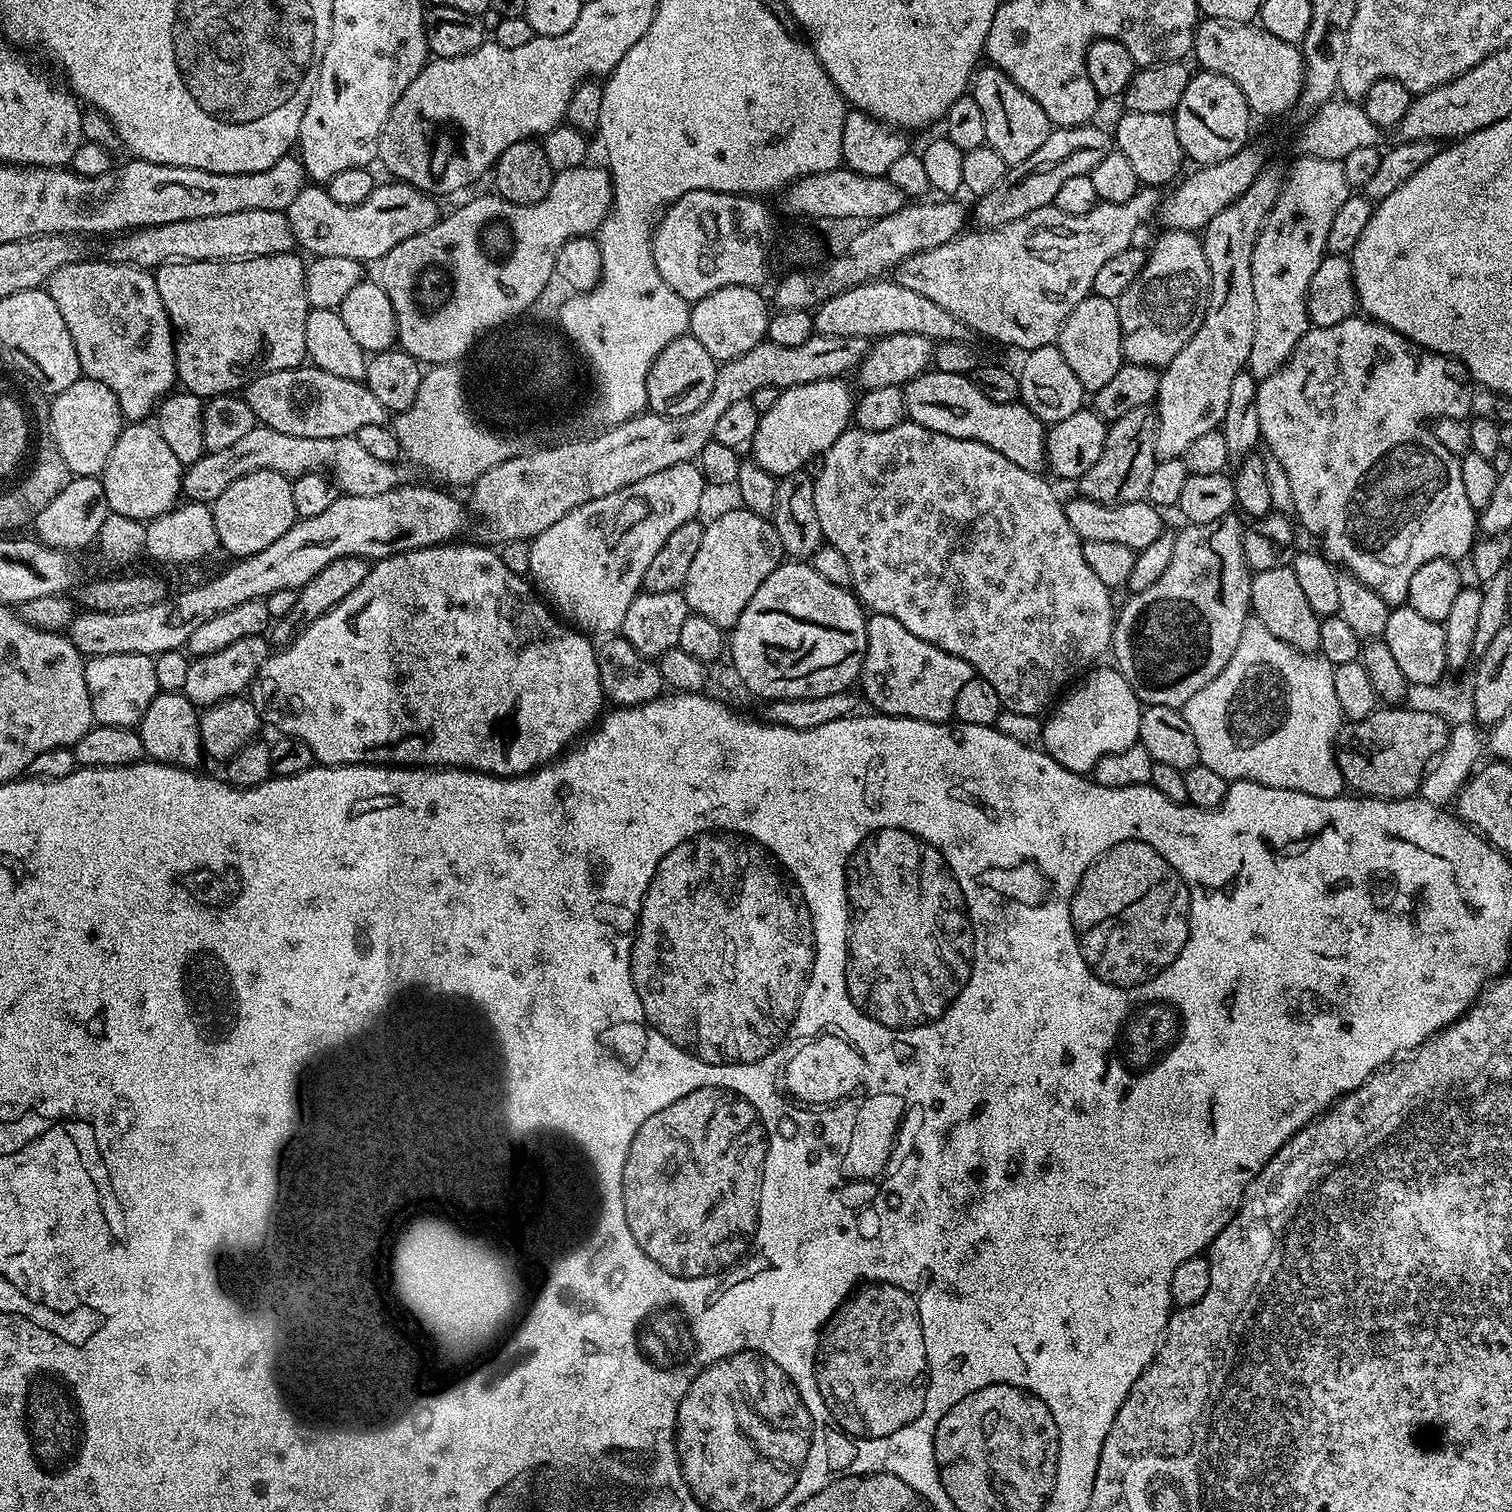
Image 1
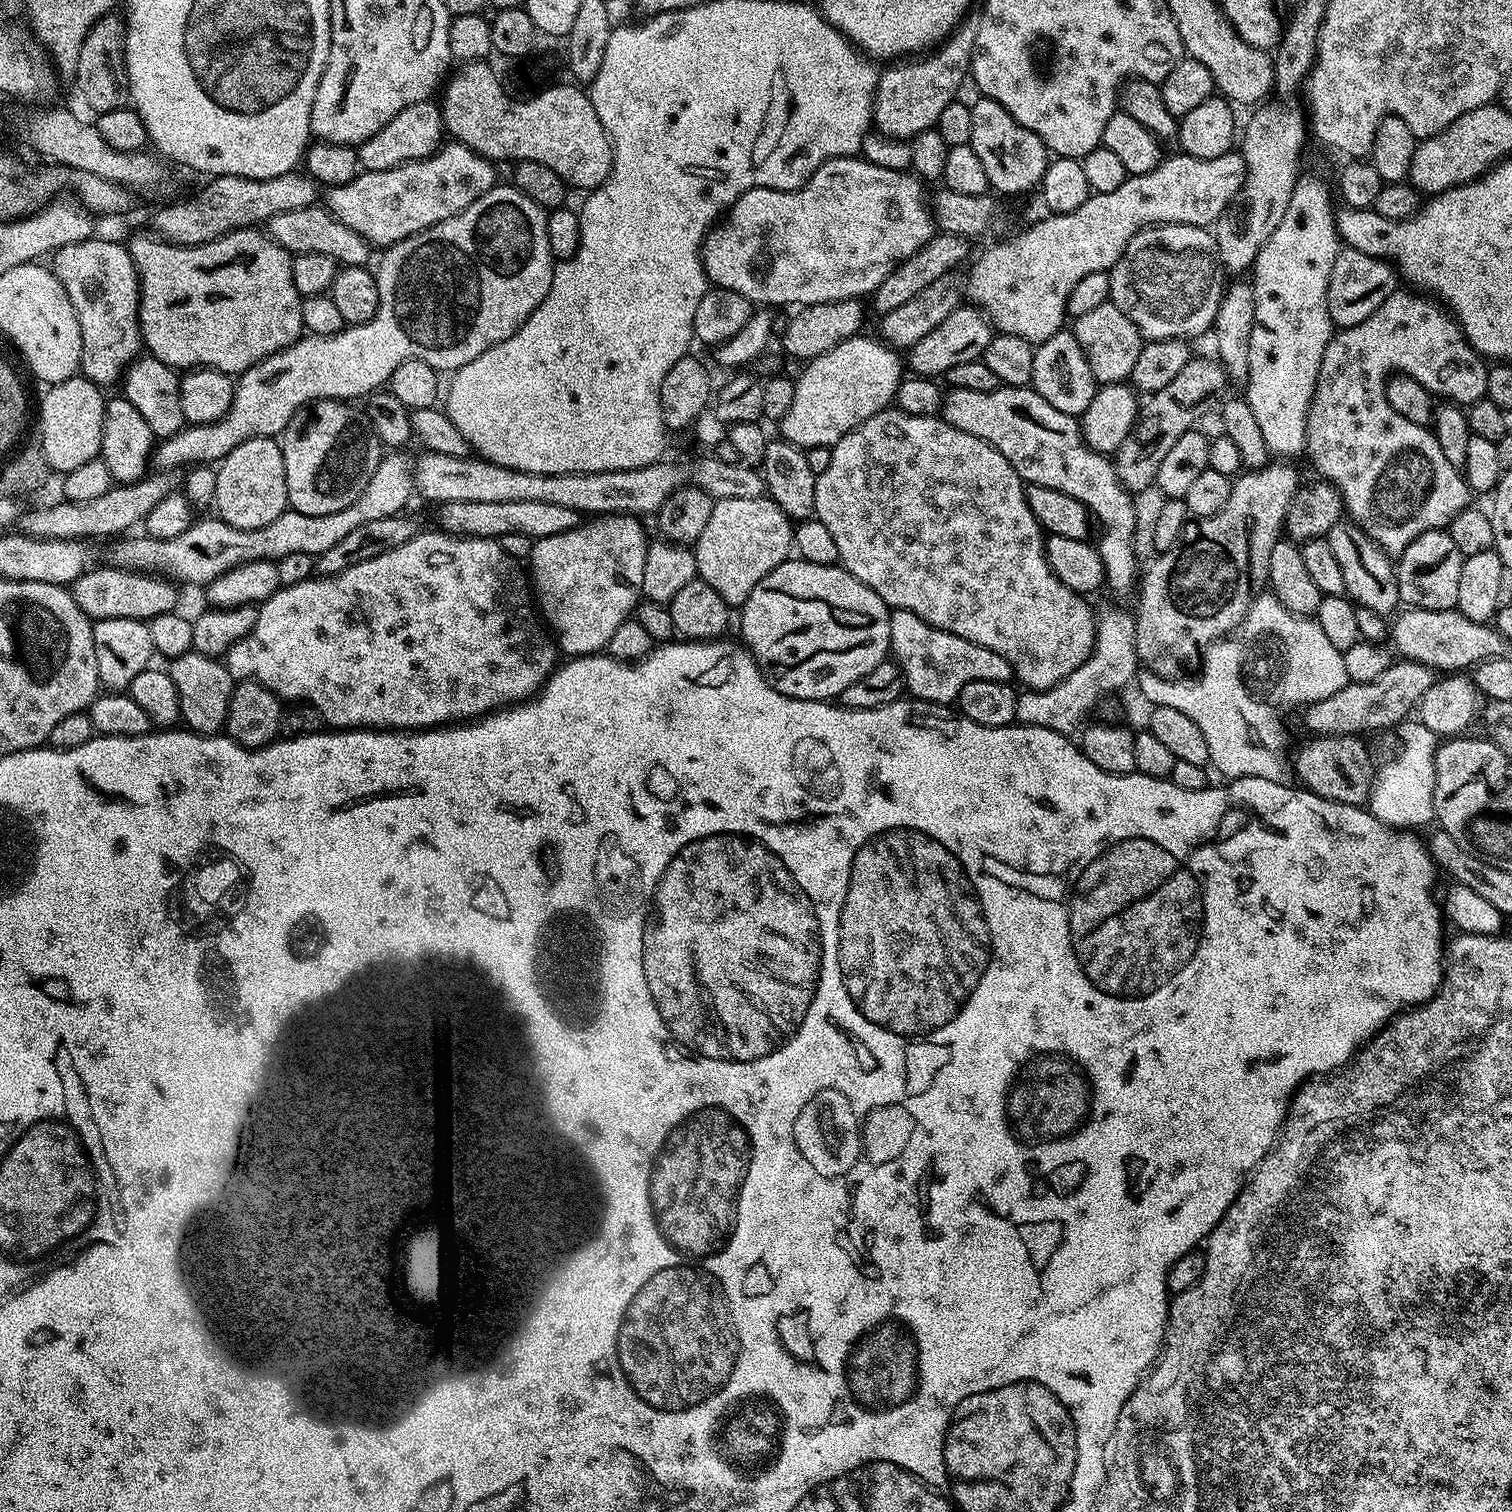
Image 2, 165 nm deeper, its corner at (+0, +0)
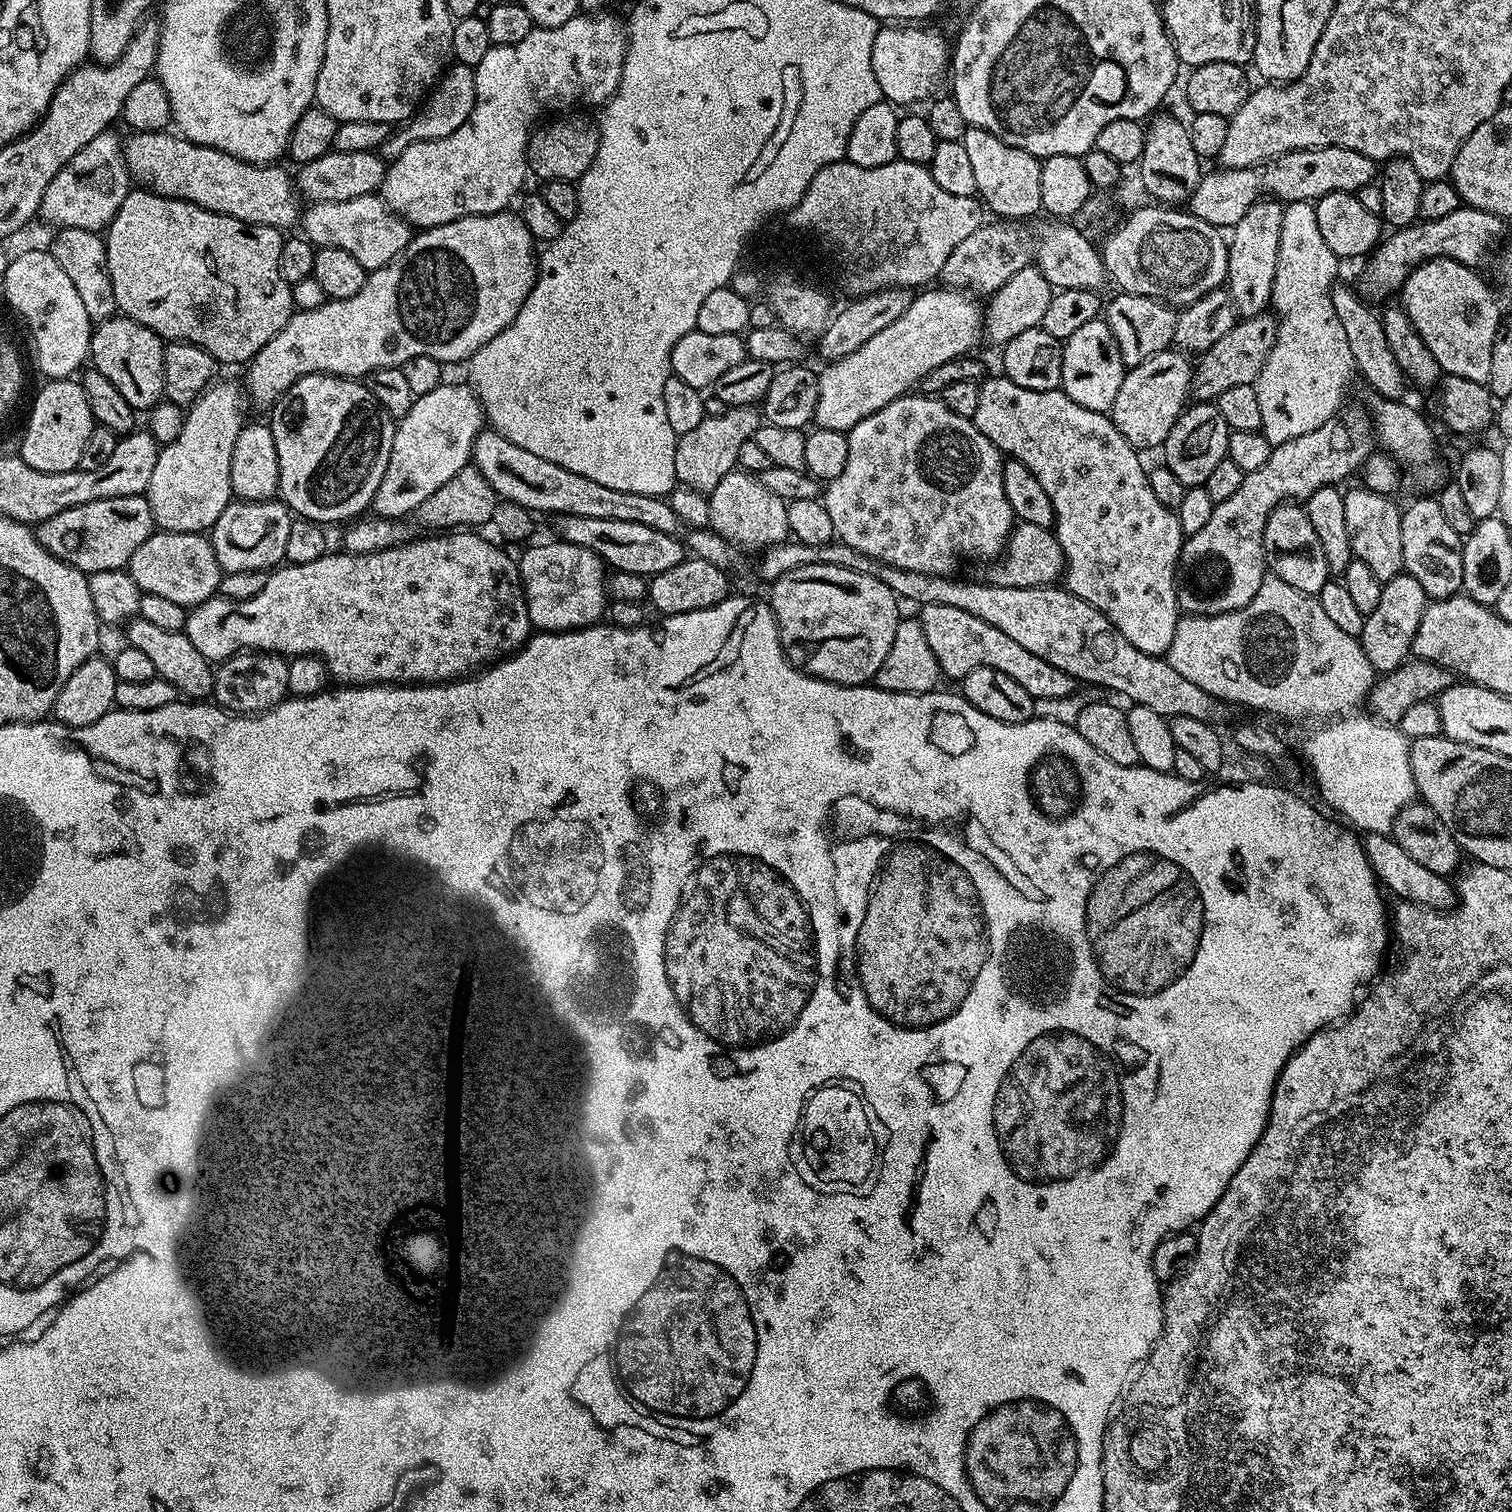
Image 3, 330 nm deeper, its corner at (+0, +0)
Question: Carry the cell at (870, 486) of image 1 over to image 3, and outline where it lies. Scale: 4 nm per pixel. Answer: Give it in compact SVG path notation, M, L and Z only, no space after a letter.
M909 394L898 397L894 402L882 406L882 410L870 414L870 418L862 418L862 422L858 422L858 426L854 426L846 434L848 438L846 466L842 469L842 474L838 474L838 478L827 481L822 492L826 511L830 514L830 522L834 522L835 539L883 564L889 564L902 570L918 570L922 574L931 576L947 576L955 573L953 571L956 563L963 556L969 556L972 560L995 561L1003 553L1004 545L1008 543L1008 536L1014 527L1010 502L1006 502L1006 490L1002 486L1005 457L1000 449L993 446L990 438L986 438L986 434L977 430L971 420L954 414L954 410L950 410L938 398L933 398L928 394L916 395Z

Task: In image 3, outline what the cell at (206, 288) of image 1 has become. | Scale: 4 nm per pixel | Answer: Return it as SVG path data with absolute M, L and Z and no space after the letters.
M132 190L122 202L122 206L119 207L113 220L109 222L103 241L106 246L106 262L110 270L110 286L114 286L117 309L134 322L154 330L154 334L158 334L161 340L198 346L209 352L221 365L247 365L258 354L258 350L262 350L262 346L266 346L266 342L270 342L270 338L274 338L278 334L278 330L282 330L282 326L286 326L286 322L292 317L294 311L292 285L286 282L286 278L282 278L282 270L278 266L278 258L282 254L282 246L285 242L285 237L279 228L247 224L241 220L206 210L189 200L175 200L169 196L158 196L155 192L147 190Z

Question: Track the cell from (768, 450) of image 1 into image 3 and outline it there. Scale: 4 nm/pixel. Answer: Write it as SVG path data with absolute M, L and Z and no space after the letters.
M936 286L931 290L921 291L913 295L910 306L898 322L890 322L886 330L874 334L863 346L858 346L854 354L846 354L846 358L838 358L827 365L825 372L819 373L818 406L816 407L815 427L848 433L862 418L870 418L882 406L894 402L900 396L909 395L912 388L921 383L934 366L942 366L942 362L959 360L973 351L979 340L982 340L982 308L975 304L973 297L963 290L953 290L947 286Z

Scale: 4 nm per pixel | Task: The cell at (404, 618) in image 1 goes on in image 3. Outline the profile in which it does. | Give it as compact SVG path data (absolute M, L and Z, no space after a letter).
M456 530L451 534L432 534L429 540L413 539L411 542L401 544L399 548L387 548L381 552L371 552L361 556L351 554L329 554L318 558L314 562L301 564L285 563L271 573L266 587L254 598L245 600L227 600L225 596L215 595L206 602L197 604L188 612L188 620L182 629L185 636L194 642L198 654L202 654L209 662L228 660L236 652L251 650L254 652L278 652L285 658L293 656L316 656L324 661L329 673L336 676L344 686L367 686L369 684L442 684L459 680L473 670L491 666L506 656L512 655L524 647L528 637L533 635L534 629L530 622L528 603L524 597L524 583L520 580L520 565L512 560L499 548L499 543L491 544L488 540L476 536L472 530Z

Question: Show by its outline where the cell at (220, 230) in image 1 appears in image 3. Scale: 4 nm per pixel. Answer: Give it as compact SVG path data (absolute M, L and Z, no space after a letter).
M379 195L350 198L350 202L312 202L299 221L303 235L316 248L338 246L369 270L384 268L412 241L413 229Z

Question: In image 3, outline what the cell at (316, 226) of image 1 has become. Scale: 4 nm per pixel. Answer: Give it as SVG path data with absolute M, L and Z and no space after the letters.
M577 14L570 18L570 22L562 22L562 26L554 26L553 28L533 27L532 32L526 34L526 38L522 38L522 42L514 42L514 46L492 45L490 50L486 50L486 58L482 58L482 62L478 62L474 66L476 73L476 77L474 78L476 101L474 102L471 120L468 120L462 126L458 126L458 130L454 130L454 134L450 134L441 140L415 140L413 144L406 145L396 156L395 160L387 165L384 174L384 183L378 189L382 199L416 230L437 228L446 222L454 222L463 216L485 216L486 214L505 211L511 205L508 203L512 199L515 201L521 195L520 187L523 186L524 179L529 179L528 139L532 137L532 133L537 127L538 121L536 119L547 108L552 112L556 112L552 114L564 114L569 110L584 110L580 108L597 107L596 109L599 109L601 106L607 104L608 99L618 90L618 82L622 78L622 66L626 58L626 50L628 49L628 33L623 19L619 20L616 16L608 15Z

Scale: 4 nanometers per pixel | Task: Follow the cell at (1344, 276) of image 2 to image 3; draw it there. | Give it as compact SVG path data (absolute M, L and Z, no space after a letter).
M1461 206L1450 214L1437 220L1420 220L1408 228L1397 228L1385 235L1374 251L1363 261L1364 269L1360 272L1358 292L1365 301L1384 300L1388 295L1399 293L1406 278L1420 264L1445 256L1462 262L1467 268L1479 269L1492 256L1496 247L1501 247L1500 239L1504 236L1505 221L1486 210Z

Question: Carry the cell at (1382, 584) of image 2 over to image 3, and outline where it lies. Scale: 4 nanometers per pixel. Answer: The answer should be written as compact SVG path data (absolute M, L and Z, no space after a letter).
M1363 486L1344 492L1346 506L1346 534L1350 534L1350 546L1355 559L1361 560L1381 582L1404 572L1402 558L1401 505L1396 505L1391 495L1375 493Z

